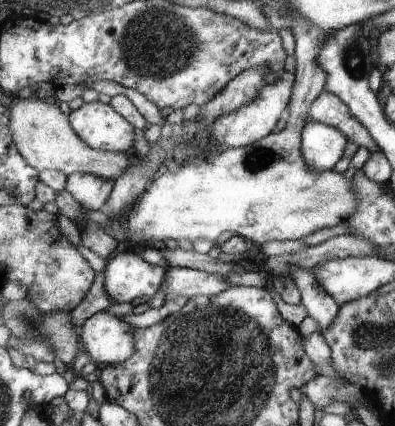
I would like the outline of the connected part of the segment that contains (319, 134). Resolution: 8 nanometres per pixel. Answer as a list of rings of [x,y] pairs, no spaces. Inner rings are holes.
[[[306,121],[301,130],[301,150],[311,171],[333,169],[348,141],[338,129],[318,121]]]

